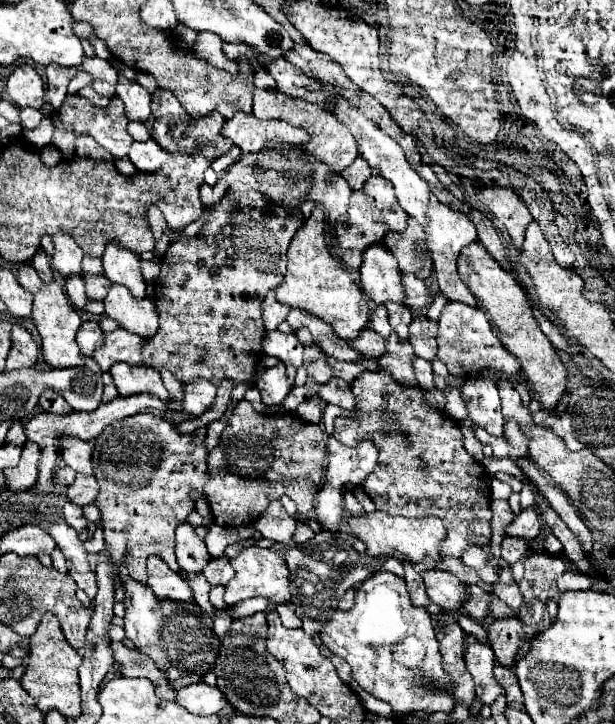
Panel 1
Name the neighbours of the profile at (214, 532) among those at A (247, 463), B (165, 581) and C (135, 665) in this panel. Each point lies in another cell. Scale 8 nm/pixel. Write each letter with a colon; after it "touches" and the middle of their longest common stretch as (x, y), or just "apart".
A: touches (230, 526)
B: apart
C: apart

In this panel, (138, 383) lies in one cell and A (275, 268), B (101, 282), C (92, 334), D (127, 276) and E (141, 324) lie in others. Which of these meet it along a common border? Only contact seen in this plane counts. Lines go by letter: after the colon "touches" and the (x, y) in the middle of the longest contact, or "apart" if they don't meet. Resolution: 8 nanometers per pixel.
A: touches (148, 366)
B: apart
C: apart
D: apart
E: apart

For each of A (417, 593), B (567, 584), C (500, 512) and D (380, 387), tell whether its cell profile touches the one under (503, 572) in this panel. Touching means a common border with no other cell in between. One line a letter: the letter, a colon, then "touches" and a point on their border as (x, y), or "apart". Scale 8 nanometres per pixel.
A: apart
B: apart
C: touches (492, 552)
D: touches (472, 542)

